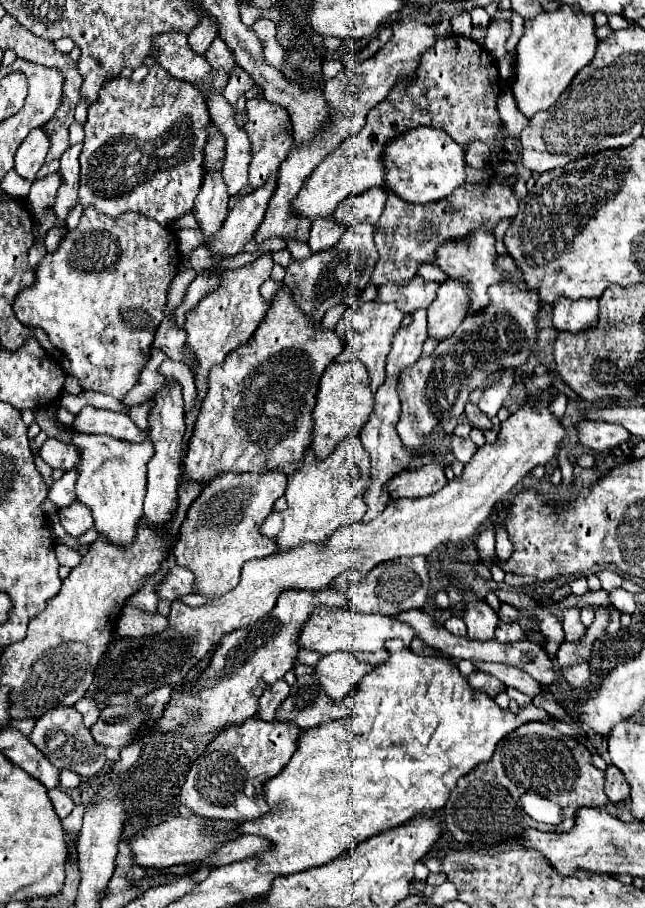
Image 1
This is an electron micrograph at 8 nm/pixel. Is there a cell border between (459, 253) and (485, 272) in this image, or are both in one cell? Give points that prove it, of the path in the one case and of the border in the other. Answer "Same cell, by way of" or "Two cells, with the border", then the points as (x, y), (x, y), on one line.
Same cell, by way of (472, 264)

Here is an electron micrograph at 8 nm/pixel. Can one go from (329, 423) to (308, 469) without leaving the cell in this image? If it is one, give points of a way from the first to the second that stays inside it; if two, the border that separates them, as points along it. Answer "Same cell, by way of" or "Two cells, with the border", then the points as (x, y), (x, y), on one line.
Two cells, with the border (309, 448), (313, 449), (320, 459), (325, 459), (331, 452), (334, 452), (335, 446), (345, 436), (360, 435)

